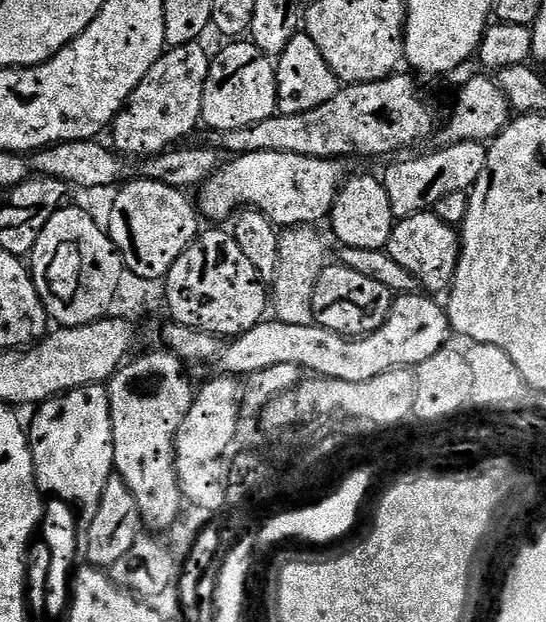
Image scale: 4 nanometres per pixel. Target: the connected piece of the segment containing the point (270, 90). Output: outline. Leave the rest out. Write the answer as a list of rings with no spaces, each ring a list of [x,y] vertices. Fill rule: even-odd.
[[[228,41],[220,52],[211,56],[208,76],[202,93],[202,113],[200,118],[205,128],[214,131],[242,129],[242,125],[254,125],[266,121],[266,117],[277,114],[278,85],[276,84],[276,63],[273,56],[264,54],[251,41]]]

